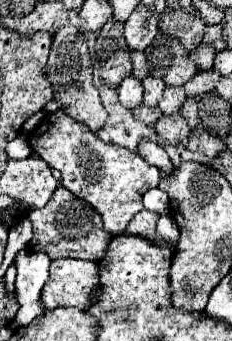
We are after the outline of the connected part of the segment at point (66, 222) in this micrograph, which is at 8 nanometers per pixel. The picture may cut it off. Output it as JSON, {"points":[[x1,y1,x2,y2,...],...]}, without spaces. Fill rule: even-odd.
{"points":[[61,185,45,207,33,209,29,213,29,219,33,223,33,239,31,239,29,247,33,251,49,253,51,259,73,257,73,259,101,261,109,247,109,241,113,239,113,235,105,233,101,215,87,201,79,199,77,195,73,195,71,191,67,191]]}

